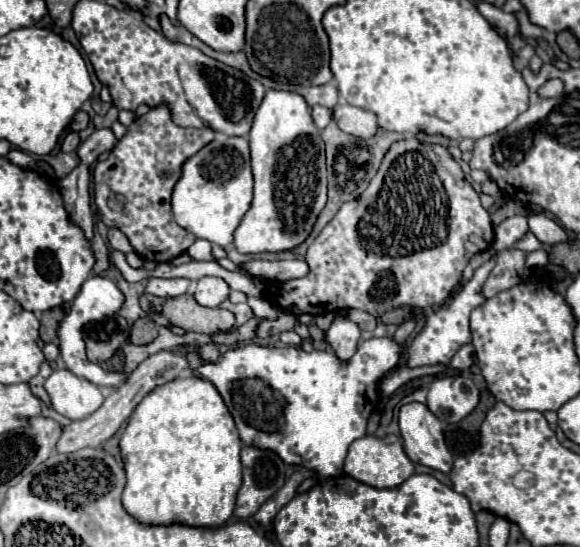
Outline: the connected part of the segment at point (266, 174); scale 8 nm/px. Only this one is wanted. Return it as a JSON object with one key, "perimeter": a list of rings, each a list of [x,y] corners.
{"perimeter":[[[269,89],[255,113],[249,147],[255,179],[253,203],[243,215],[233,243],[241,253],[293,249],[307,239],[327,201],[325,147],[305,99],[291,91]]]}

